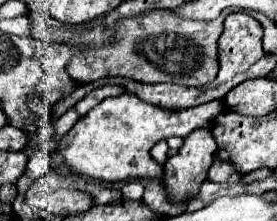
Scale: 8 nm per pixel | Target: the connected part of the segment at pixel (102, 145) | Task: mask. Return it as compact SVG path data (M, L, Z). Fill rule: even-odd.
M123 92L113 98L105 98L99 106L89 110L77 120L77 124L59 142L59 154L65 164L83 176L121 182L121 180L153 180L163 176L163 166L151 160L149 150L155 142L171 136L187 136L195 128L207 128L215 116L223 110L223 102L207 102L195 108L181 108L169 112L169 108L153 108L131 92Z

